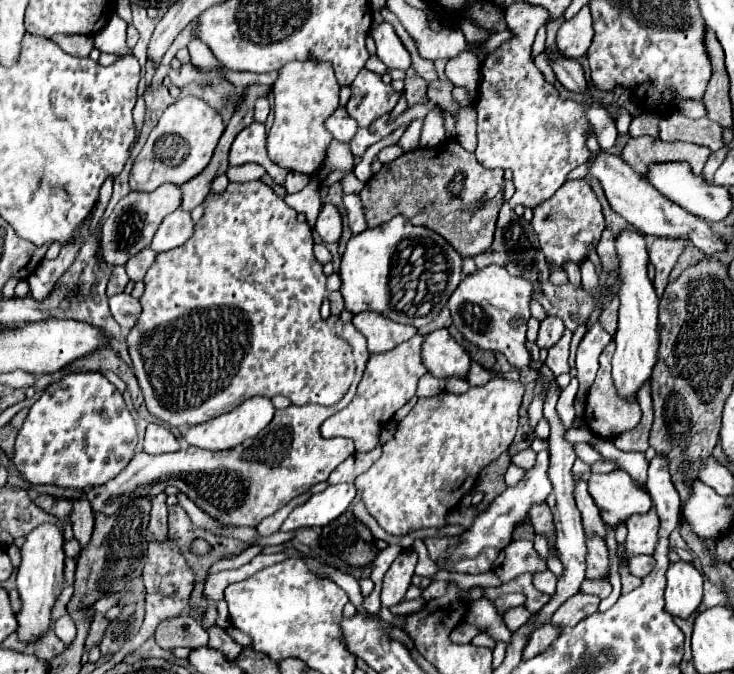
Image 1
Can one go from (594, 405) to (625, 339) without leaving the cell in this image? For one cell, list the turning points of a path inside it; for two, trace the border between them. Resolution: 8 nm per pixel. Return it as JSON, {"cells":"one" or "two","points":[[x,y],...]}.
{"cells":"two","points":[[614,341],[616,350],[612,357],[612,377],[617,396],[628,403],[637,401]]}

